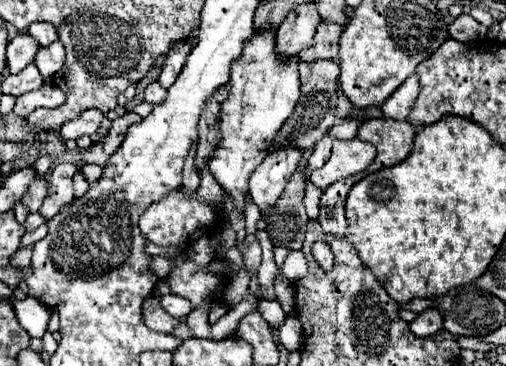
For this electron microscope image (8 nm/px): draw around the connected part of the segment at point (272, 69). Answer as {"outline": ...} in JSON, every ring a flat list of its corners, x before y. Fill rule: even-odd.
{"outline":[[275,26,255,30,251,40,243,44,243,56,239,56,239,60,235,60,235,68,231,68,229,98,221,104,219,132,223,138,219,148,215,148,215,156,209,160,209,170,221,188,235,198,239,212,243,212,243,196,247,192,249,176,267,156,273,136,287,116,291,116,301,94,297,72,299,58,279,56,275,48,275,30]]}

